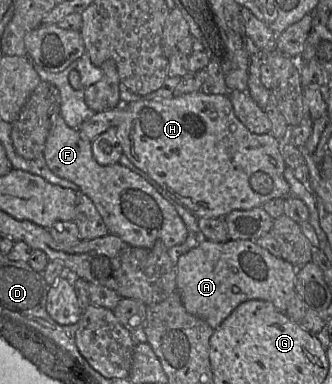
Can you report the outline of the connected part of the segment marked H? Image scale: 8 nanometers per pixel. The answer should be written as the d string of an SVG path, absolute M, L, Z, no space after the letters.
M194 92L160 100L136 100L125 106L125 119L116 127L123 154L139 169L146 172L156 183L155 187L168 200L182 205L197 218L223 218L234 210L250 210L275 198L291 196L290 186L284 177L285 161L280 152L280 141L270 133L255 134L249 131L236 117L229 96L226 94L206 94Z

